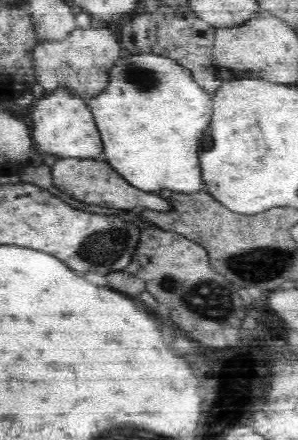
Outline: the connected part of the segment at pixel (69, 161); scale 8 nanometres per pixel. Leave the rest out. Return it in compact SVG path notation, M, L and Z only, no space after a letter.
M59 156L48 170L50 184L59 188L63 194L69 194L81 202L130 211L143 208L169 210L169 203L157 192L147 192L133 186L108 160L97 160L96 156Z

